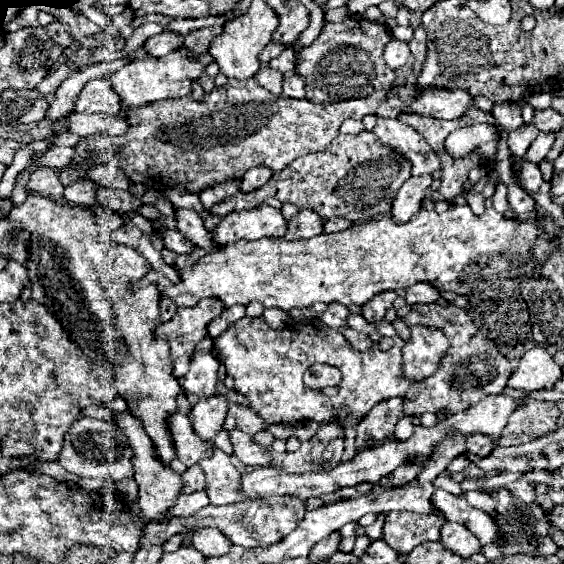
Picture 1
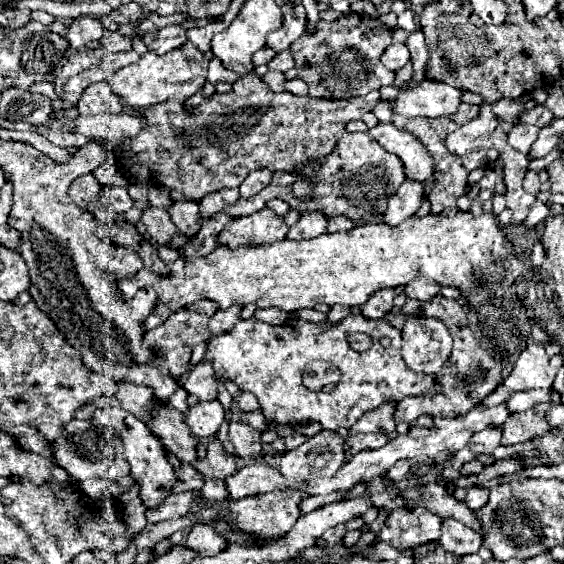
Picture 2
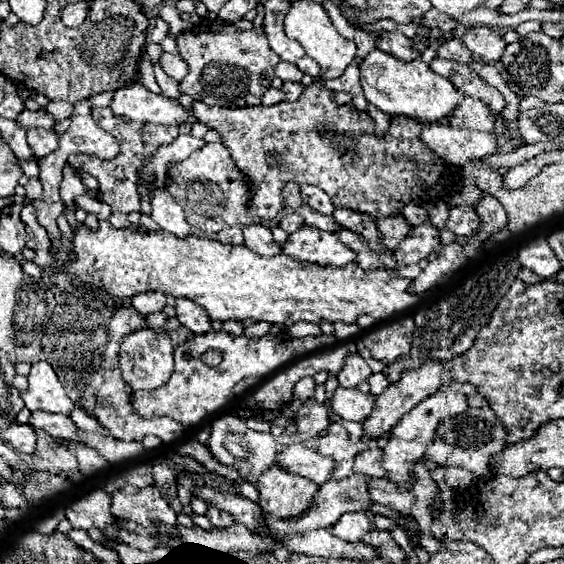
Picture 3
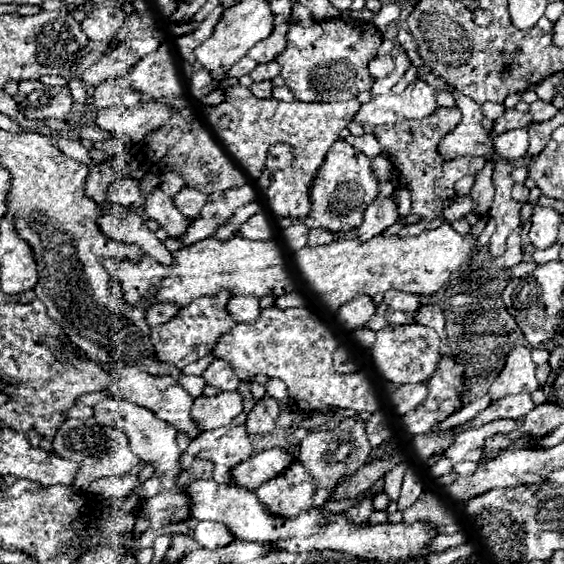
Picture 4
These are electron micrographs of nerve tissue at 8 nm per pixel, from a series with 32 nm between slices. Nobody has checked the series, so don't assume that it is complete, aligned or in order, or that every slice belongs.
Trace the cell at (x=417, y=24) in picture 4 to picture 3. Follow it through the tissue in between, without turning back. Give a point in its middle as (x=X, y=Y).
(x=67, y=64)

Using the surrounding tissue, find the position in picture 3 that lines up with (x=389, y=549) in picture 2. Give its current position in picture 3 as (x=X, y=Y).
(x=166, y=535)

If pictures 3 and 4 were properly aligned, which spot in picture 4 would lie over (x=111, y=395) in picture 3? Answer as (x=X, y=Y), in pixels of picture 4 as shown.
(x=446, y=385)

